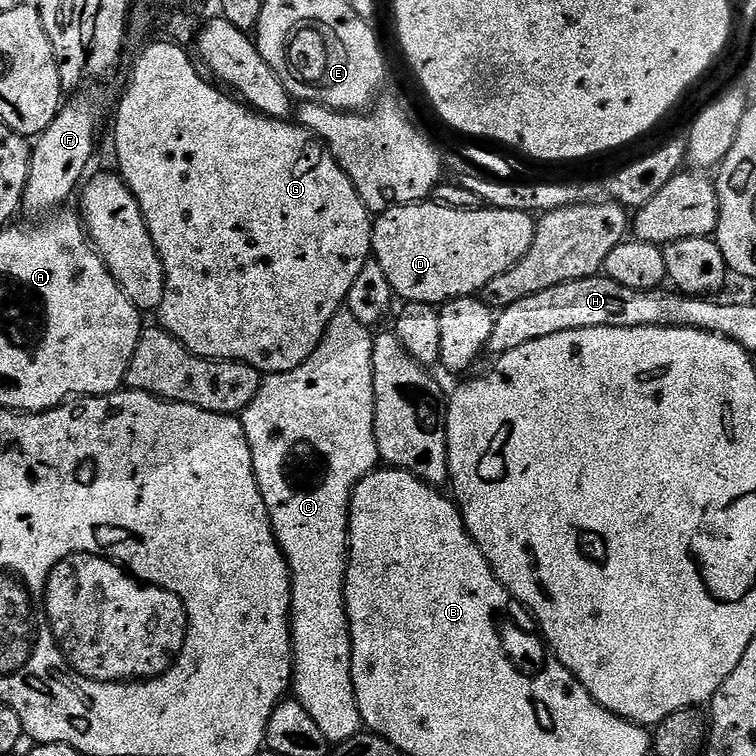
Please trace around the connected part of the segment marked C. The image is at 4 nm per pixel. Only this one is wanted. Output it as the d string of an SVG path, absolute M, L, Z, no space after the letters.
M341 310L330 322L330 326L326 326L322 342L314 350L314 354L310 354L310 358L306 358L306 362L302 362L302 366L298 366L294 370L265 375L260 381L258 394L254 394L254 402L250 402L250 406L246 406L242 413L242 423L252 451L258 490L262 490L262 502L266 502L266 510L270 514L276 542L284 551L284 557L288 560L288 570L292 574L292 659L294 671L291 691L294 693L294 699L306 710L306 714L310 714L310 718L314 718L318 730L322 730L322 734L326 734L326 738L333 745L346 742L350 738L360 735L362 731L362 721L352 681L352 635L348 625L348 611L344 605L344 583L348 573L348 507L352 501L352 491L356 488L356 483L359 480L376 471L381 463L378 442L374 438L373 339L373 329L362 326L362 322L358 322L358 318L354 318L354 314Z

